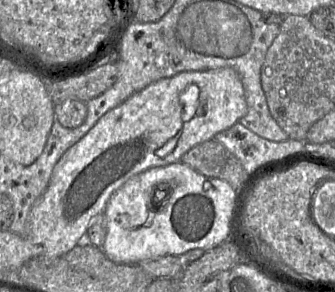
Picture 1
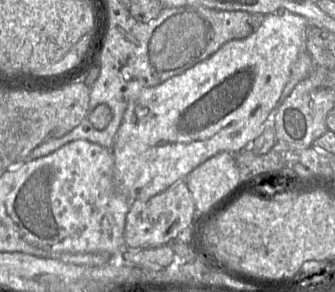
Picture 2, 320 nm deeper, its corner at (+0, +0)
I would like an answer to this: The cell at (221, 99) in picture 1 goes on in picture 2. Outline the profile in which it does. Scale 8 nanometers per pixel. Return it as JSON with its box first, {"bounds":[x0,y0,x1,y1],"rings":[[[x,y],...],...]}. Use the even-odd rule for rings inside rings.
{"bounds":[112,11,310,201],"rings":[[[278,11],[265,15],[264,21],[259,29],[254,31],[247,38],[232,40],[224,44],[209,58],[196,64],[185,72],[169,78],[160,85],[143,88],[138,95],[134,96],[128,102],[112,147],[114,156],[114,187],[117,192],[126,196],[131,201],[136,201],[136,199],[147,199],[163,192],[178,181],[185,181],[188,174],[197,166],[220,152],[237,154],[245,149],[249,149],[251,143],[261,133],[270,112],[279,101],[283,89],[290,79],[292,67],[299,56],[304,41],[306,47],[306,32],[309,27],[310,25],[304,17],[289,11]]]}

